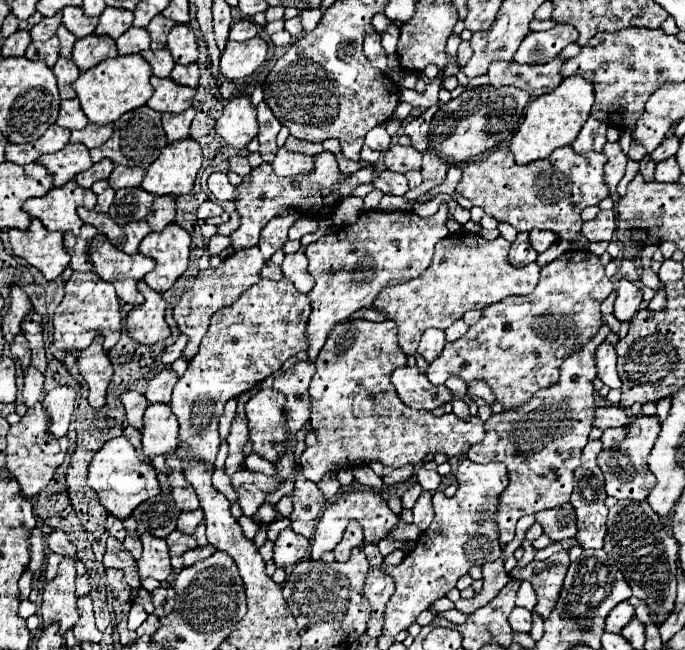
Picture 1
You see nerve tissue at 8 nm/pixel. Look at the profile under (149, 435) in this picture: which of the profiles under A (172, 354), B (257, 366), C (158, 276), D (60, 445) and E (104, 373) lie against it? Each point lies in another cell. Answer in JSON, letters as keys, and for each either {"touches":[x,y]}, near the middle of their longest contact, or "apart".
{"A":"apart","B":{"touches":[177,431]},"C":"apart","D":"apart","E":"apart"}

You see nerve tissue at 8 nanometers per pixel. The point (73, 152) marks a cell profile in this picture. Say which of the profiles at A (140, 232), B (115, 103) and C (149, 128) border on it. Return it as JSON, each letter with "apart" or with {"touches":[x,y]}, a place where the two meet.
{"A":"apart","B":"apart","C":{"touches":[90,157]}}

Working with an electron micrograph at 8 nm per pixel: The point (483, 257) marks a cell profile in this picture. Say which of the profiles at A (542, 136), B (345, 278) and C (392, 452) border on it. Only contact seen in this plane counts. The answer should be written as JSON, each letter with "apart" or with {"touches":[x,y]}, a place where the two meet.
{"A":"apart","B":{"touches":[415,277]},"C":{"touches":[396,335]}}

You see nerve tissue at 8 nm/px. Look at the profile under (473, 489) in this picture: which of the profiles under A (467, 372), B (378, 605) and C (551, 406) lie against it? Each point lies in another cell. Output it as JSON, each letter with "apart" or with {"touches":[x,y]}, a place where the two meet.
{"A":"apart","B":{"touches":[390,596]},"C":{"touches":[492,462]}}

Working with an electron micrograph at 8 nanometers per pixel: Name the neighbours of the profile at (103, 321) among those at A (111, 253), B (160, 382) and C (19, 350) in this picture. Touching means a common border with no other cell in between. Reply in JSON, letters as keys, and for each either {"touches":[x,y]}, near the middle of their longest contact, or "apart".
{"A":{"touches":[110,283]},"B":"apart","C":"apart"}

